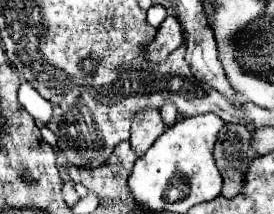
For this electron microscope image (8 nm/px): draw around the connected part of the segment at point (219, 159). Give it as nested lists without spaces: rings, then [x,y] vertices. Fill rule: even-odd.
[[[226,123],[218,133],[214,159],[222,171],[224,197],[238,195],[242,189],[240,185],[244,185],[244,169],[254,157],[254,151],[250,149],[250,137],[250,131],[238,123]]]

